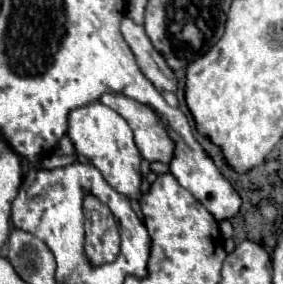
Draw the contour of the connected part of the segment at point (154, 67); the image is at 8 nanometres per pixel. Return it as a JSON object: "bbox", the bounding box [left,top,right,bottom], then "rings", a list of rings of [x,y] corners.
{"bbox":[121,16,177,92],"rings":[[[123,16],[121,34],[127,40],[127,44],[131,46],[141,72],[153,82],[153,86],[159,92],[163,92],[163,90],[177,92],[177,76],[167,66],[167,62],[161,56],[161,52],[155,50],[155,46],[151,44],[145,28],[135,24],[135,22],[131,22],[131,18]]]}

